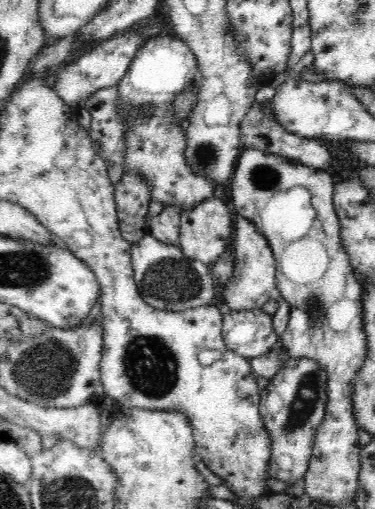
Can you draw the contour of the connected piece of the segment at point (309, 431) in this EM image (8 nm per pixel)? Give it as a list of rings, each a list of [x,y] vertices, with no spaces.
[[[304,357],[304,359],[298,359],[294,363],[284,365],[276,375],[273,375],[268,386],[259,393],[261,420],[265,423],[271,441],[271,454],[267,463],[270,478],[294,484],[300,484],[304,481],[316,433],[326,413],[326,404],[329,398],[327,396],[327,383],[327,375],[321,365],[313,359]]]

